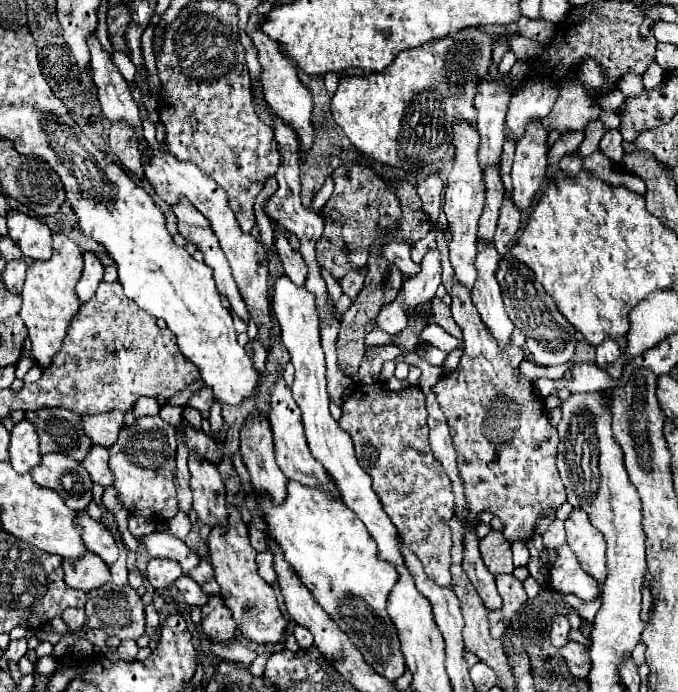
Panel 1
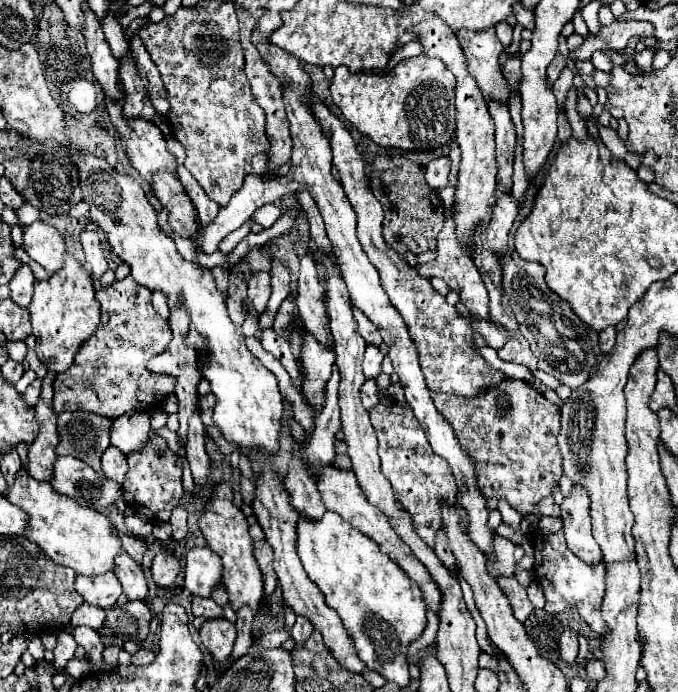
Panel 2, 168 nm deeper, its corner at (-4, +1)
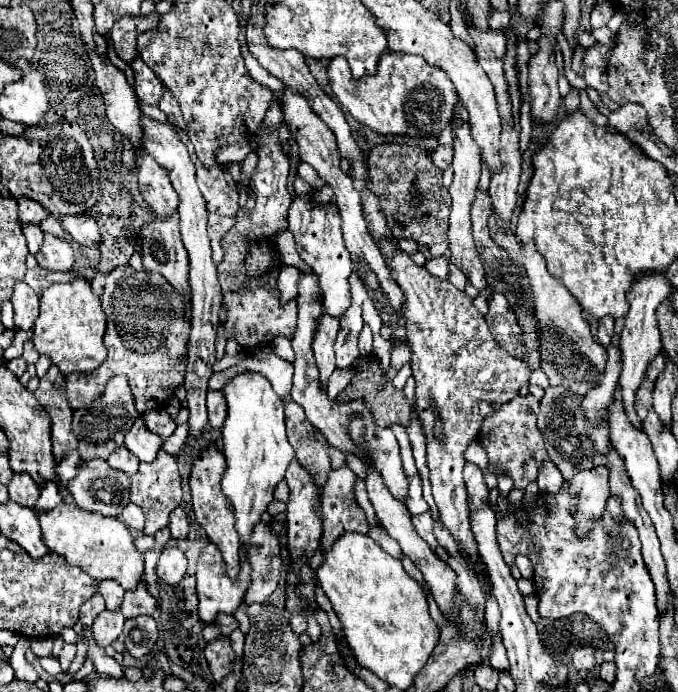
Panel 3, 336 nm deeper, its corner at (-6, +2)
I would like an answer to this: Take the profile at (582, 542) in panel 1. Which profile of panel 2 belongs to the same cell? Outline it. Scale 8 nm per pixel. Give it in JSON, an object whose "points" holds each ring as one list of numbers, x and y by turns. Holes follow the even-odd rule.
{"points":[[574,487,572,495,562,501,562,521,568,549,586,563,600,563,602,549,592,537,592,523,588,511,590,499,584,489]]}

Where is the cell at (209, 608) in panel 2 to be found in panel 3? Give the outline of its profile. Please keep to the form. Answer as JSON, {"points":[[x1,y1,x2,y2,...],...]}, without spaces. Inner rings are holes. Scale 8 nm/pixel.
{"points":[[220,614,218,620,216,620,216,626,222,630,224,636,230,636,236,628,238,628,238,620,234,616,228,616,228,614]]}

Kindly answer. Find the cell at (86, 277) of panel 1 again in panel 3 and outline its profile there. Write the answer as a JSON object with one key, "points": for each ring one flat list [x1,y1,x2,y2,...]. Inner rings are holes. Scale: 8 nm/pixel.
{"points":[[64,216,60,218,62,228,82,246,98,246,100,244,100,228,92,216]]}

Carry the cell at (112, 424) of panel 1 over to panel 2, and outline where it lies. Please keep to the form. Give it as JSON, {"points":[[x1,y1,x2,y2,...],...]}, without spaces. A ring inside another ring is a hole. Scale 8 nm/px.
{"points":[[130,411,112,419,110,425,110,443,124,451,126,455,138,451,140,445,150,435,150,413,148,411]]}

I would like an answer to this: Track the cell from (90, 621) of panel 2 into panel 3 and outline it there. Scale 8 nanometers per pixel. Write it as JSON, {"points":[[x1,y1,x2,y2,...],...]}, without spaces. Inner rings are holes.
{"points":[[96,592,82,608,80,608,80,622,84,626,92,626,94,618,104,610,104,598]]}

